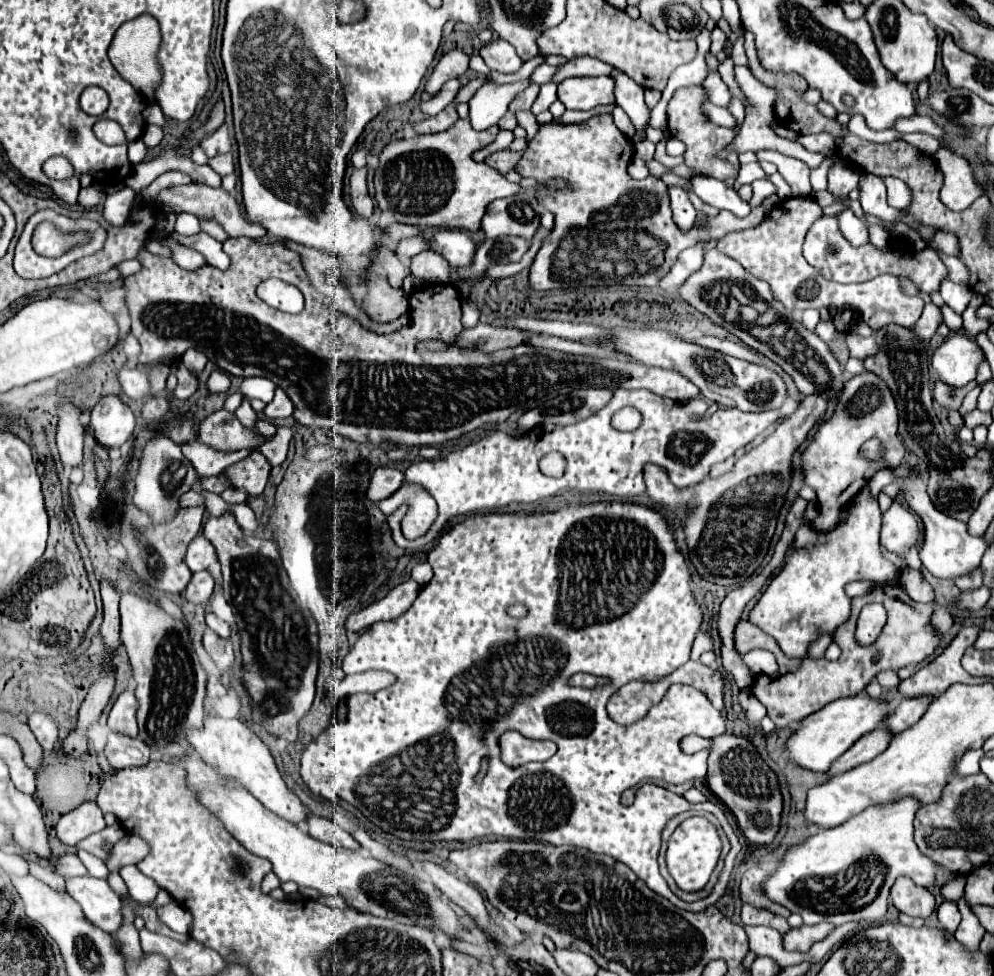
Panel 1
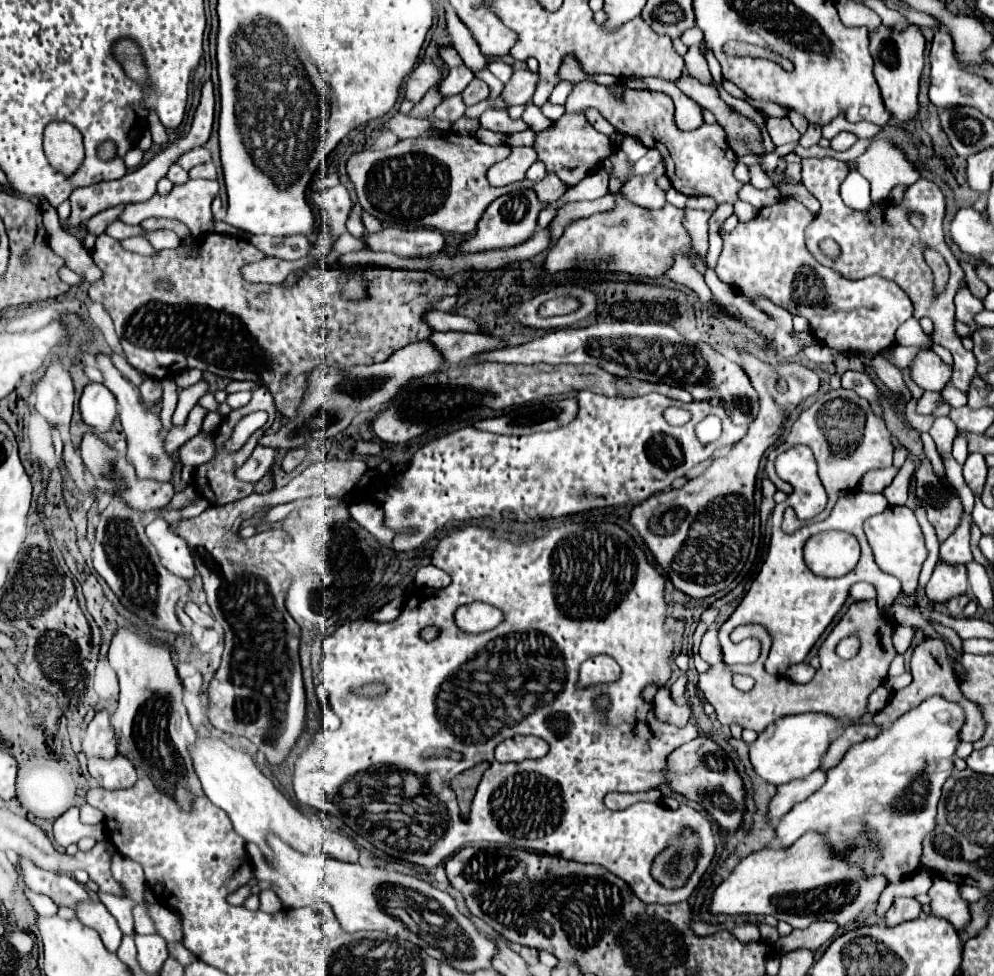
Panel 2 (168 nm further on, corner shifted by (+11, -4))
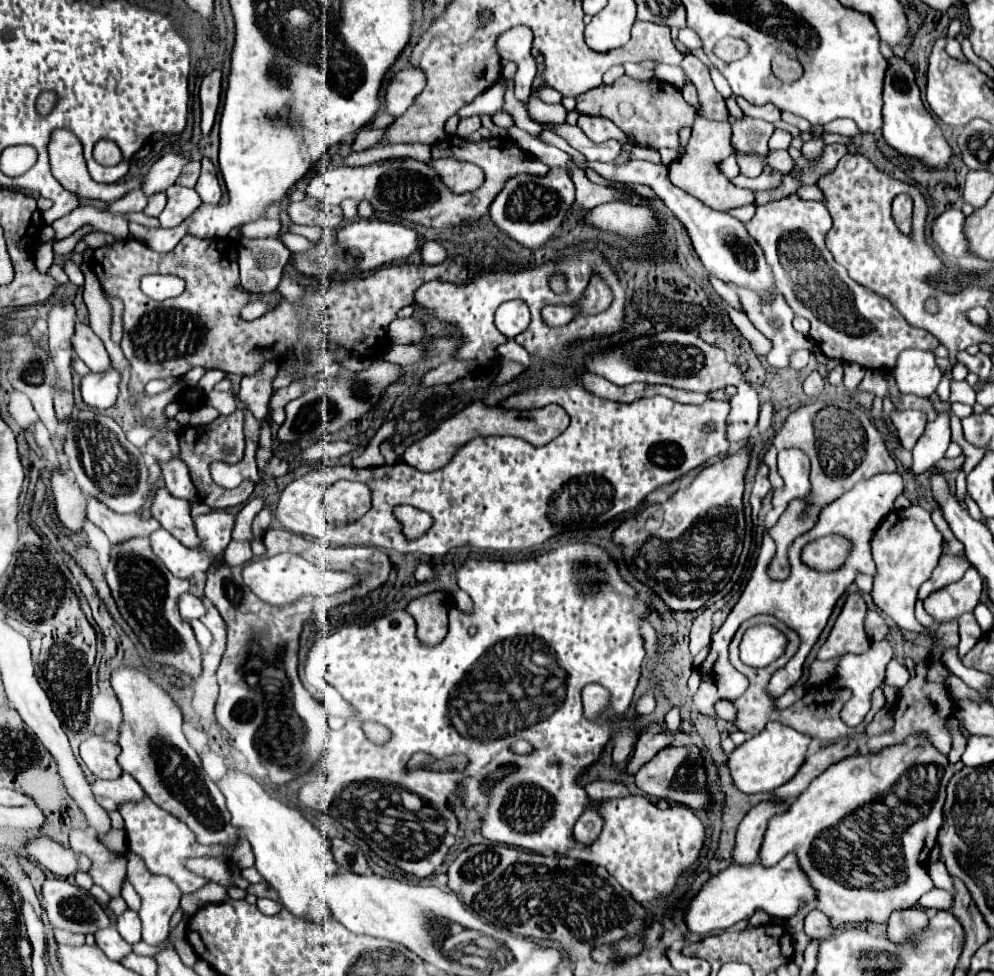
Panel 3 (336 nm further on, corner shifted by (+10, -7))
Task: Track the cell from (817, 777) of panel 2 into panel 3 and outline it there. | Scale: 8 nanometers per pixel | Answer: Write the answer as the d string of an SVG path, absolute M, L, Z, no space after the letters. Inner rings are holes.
M765 800L747 812L747 816L739 824L735 848L731 852L733 864L755 864L757 862L767 822L773 816L773 812L777 814L781 810L783 810L781 802Z

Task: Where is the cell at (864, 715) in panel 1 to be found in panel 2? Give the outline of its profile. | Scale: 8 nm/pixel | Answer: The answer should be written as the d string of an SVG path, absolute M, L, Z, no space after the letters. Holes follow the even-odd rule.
M804 713L804 715L782 717L780 721L774 721L772 725L768 725L768 729L762 731L758 739L750 745L750 761L756 773L774 785L808 777L808 773L820 767L822 757L826 755L838 731L840 731L840 723L836 723L836 717L828 717L824 713Z

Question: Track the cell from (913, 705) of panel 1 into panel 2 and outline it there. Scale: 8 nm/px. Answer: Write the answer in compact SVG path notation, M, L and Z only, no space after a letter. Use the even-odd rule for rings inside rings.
M854 723L854 725L848 725L842 731L842 735L836 737L836 741L832 741L832 745L830 745L830 749L828 749L828 753L826 753L824 761L822 761L822 767L826 767L826 769L834 767L852 745L856 745L856 743L860 743L864 739L872 739L880 731L882 731L882 727L878 727L874 723Z

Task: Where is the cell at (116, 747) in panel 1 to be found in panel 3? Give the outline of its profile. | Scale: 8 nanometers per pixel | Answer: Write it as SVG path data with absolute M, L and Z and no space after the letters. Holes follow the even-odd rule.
M123 774L117 780L97 780L93 784L93 794L105 810L117 810L121 804L137 802L145 796L143 788L129 774Z

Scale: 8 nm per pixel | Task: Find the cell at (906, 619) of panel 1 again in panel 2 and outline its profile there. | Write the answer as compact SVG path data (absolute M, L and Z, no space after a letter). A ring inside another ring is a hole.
M856 601L848 607L846 615L838 621L838 625L832 629L832 633L826 637L826 641L820 645L820 663L822 667L816 671L816 677L810 683L792 683L786 677L774 677L768 675L762 667L762 655L754 665L726 665L722 661L722 649L718 645L718 629L710 627L702 639L700 645L700 657L706 659L712 665L712 673L704 673L700 675L698 687L700 691L706 695L706 699L714 705L718 721L722 725L732 725L732 723L740 723L744 729L754 729L758 733L762 733L772 721L786 717L786 715L798 715L798 713L808 713L808 711L816 711L816 713L828 713L832 717L836 717L838 721L846 721L846 719L860 719L866 711L866 699L868 695L886 679L888 675L888 667L892 663L892 659L896 657L896 649L892 645L892 641L882 639L880 635L880 625L892 625L892 621L884 615L884 611L878 609L876 601ZM848 633L858 633L862 647L860 653L850 659L844 661L836 655L836 645L840 639L848 637ZM734 673L744 673L754 677L754 687L746 693L738 691L732 685L732 675Z

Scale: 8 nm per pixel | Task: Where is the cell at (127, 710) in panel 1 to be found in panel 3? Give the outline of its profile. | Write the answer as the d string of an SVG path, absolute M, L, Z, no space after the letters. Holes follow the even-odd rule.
M91 736L81 744L81 758L87 768L101 780L115 780L123 774L121 766L117 764L117 756L121 752L119 744L101 742L99 736Z

